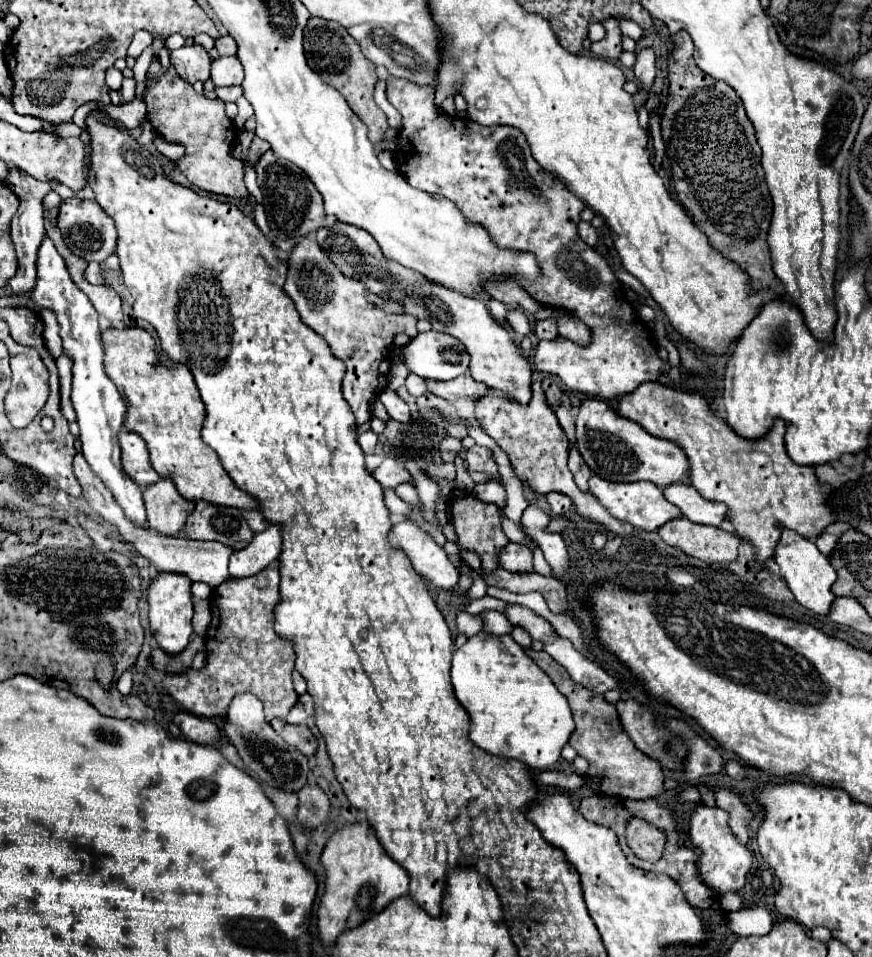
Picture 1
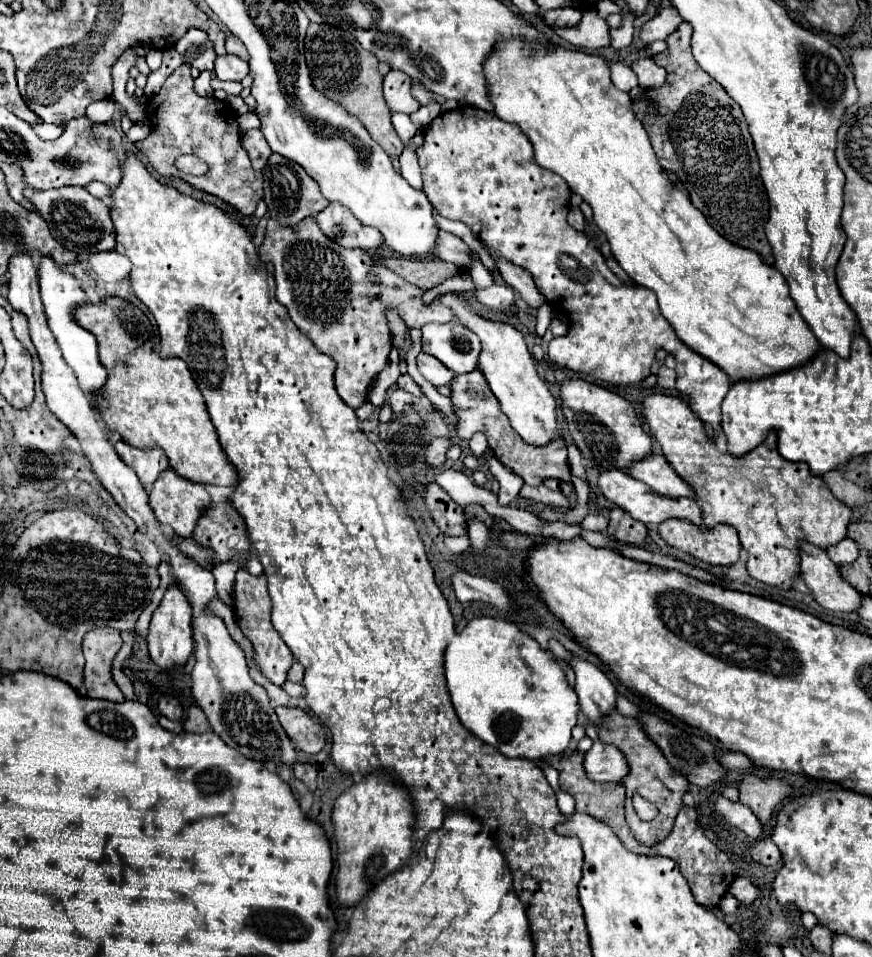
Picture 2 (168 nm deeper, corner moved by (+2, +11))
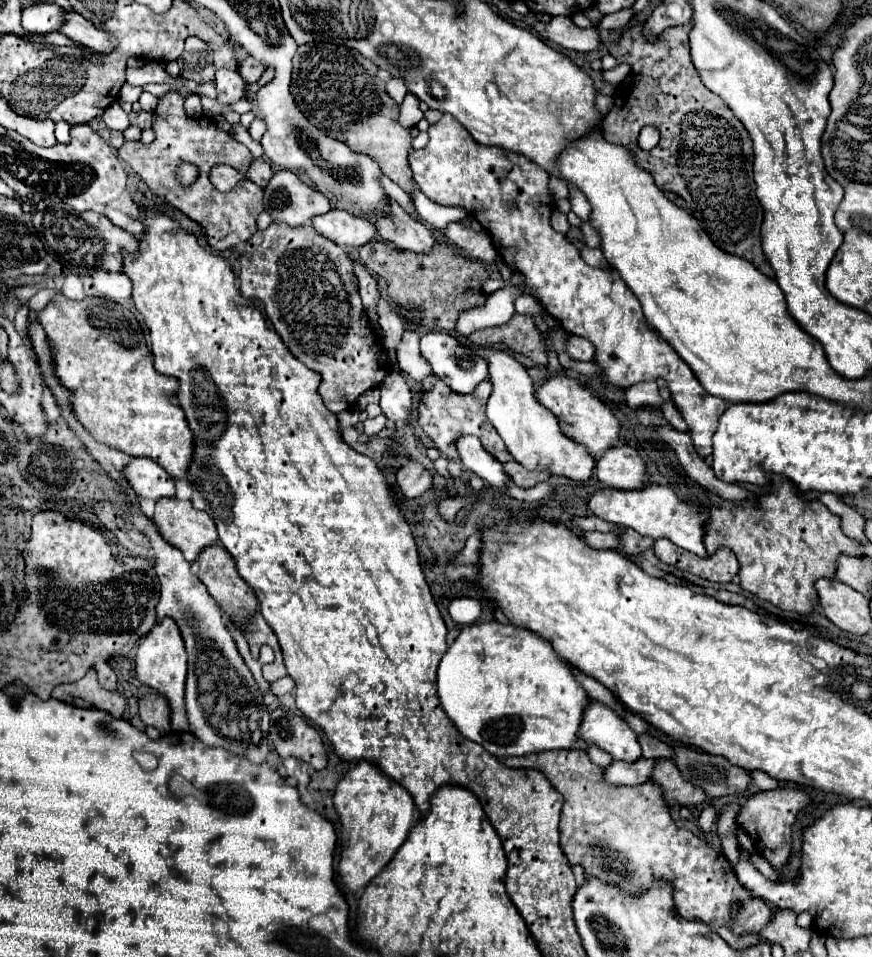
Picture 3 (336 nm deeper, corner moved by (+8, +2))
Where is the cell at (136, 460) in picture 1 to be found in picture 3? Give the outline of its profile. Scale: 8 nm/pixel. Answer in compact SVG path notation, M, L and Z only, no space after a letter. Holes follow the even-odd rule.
M133 458L125 468L129 484L143 498L175 498L175 480L167 472L147 458Z

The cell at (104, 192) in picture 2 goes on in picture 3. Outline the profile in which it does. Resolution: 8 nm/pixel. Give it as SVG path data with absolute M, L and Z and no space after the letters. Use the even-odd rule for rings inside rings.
M105 206L105 214L116 226L119 226L135 236L141 236L145 232L145 225L139 220L135 220L129 215L126 215L109 206Z

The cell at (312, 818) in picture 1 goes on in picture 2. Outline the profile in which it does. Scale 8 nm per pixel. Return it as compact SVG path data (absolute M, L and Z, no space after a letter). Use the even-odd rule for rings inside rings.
M295 763L293 765L293 771L295 771L295 777L307 785L309 791L315 791L317 789L317 769L309 763Z

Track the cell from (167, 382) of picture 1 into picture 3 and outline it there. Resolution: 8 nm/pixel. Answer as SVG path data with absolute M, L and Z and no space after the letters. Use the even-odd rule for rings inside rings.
M57 292L37 316L47 340L55 352L55 376L71 392L71 406L77 420L93 434L97 442L113 446L129 456L147 456L165 468L173 478L185 478L193 456L193 434L187 426L185 412L175 402L177 380L155 372L145 336L135 316L105 298L71 300Z

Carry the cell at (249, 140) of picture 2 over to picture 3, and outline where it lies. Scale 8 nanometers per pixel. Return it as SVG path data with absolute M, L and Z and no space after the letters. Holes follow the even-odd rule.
M257 158L257 160L249 166L249 170L247 170L247 174L245 174L243 178L245 178L245 180L251 180L253 184L257 184L257 186L261 186L261 188L265 188L265 186L267 186L267 180L271 180L271 176L273 176L271 166L269 166L267 162L263 162L261 158Z

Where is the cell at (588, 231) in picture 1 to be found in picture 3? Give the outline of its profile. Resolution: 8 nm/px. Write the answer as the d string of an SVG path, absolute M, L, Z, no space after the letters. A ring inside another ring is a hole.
M553 210L553 212L551 212L551 226L553 226L557 232L565 234L565 232L569 230L569 222L567 222L567 216L565 216L565 214L561 214L559 210Z

